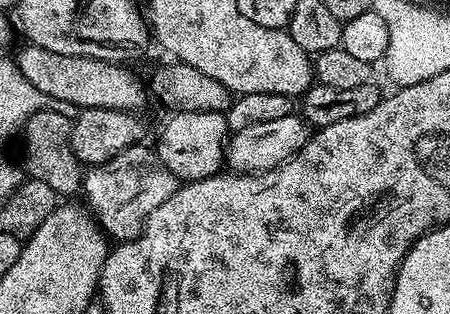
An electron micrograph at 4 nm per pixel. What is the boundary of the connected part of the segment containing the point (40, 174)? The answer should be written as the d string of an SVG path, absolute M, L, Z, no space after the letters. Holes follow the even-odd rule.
M51 107L38 110L24 125L24 169L29 178L38 183L46 183L57 198L72 199L81 192L84 183L85 170L72 150L73 118L54 111ZM28 172L28 173L26 173Z

